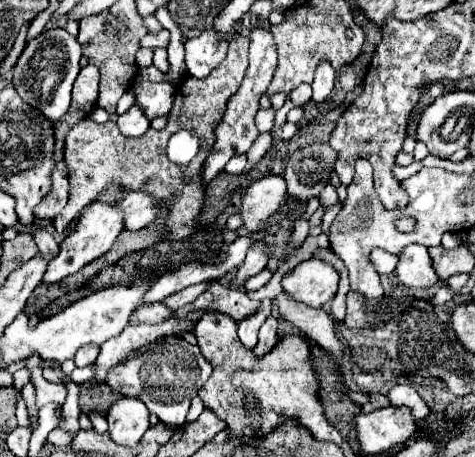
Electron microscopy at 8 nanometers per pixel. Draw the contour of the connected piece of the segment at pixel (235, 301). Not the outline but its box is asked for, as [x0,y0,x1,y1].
[183,283,257,321]

